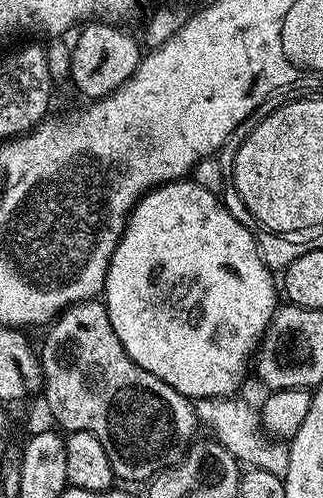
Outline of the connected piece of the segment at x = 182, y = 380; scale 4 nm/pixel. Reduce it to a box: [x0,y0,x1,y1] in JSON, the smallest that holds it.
[101,179,277,399]

